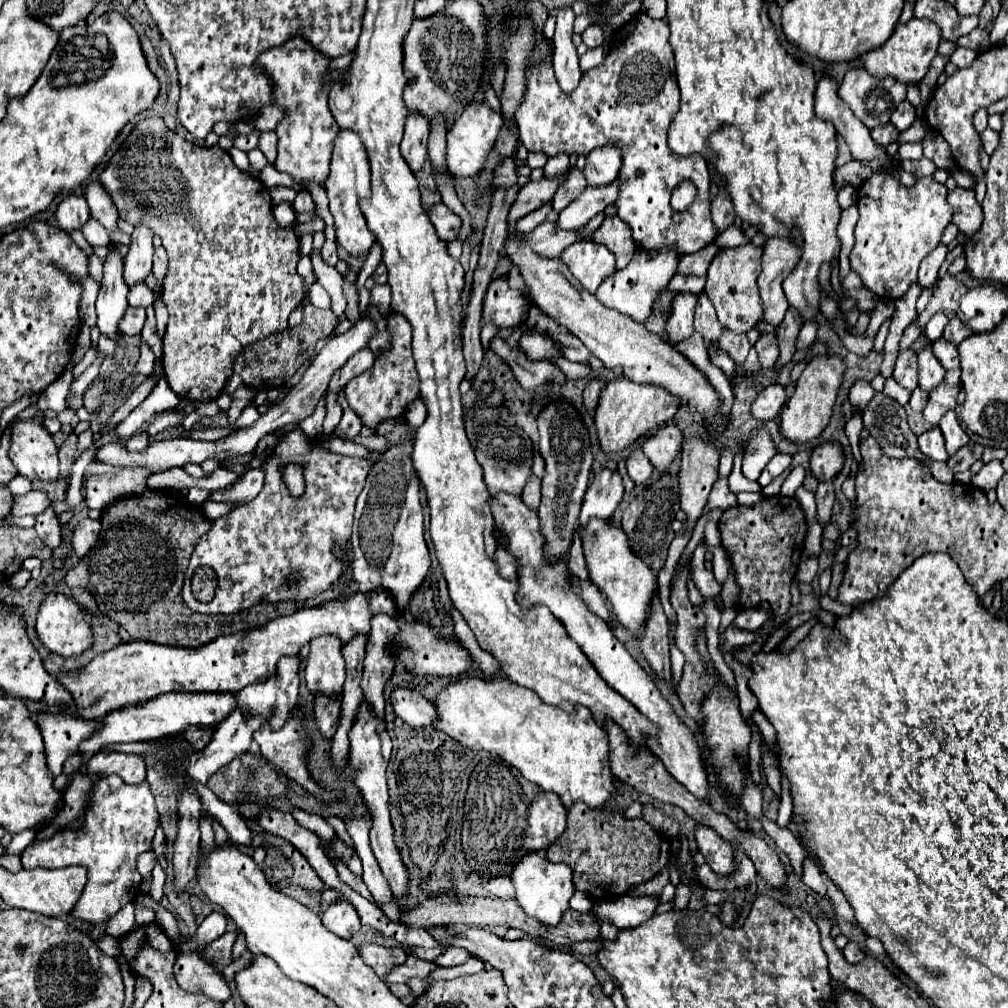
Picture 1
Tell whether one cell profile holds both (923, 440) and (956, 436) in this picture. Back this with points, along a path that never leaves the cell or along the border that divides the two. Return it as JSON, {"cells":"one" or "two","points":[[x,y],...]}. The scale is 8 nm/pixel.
{"cells":"two","points":[[939,426],[941,432],[943,433],[945,448],[949,456]]}

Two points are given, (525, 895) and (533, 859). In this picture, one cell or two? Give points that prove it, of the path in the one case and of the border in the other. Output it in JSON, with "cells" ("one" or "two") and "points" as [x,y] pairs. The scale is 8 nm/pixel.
{"cells":"one","points":[[524,887]]}

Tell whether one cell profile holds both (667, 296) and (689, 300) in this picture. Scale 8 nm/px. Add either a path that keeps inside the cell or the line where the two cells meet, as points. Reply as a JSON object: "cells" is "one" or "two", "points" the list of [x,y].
{"cells":"two","points":[[669,342],[669,335],[666,331],[666,325],[669,321],[670,313],[672,312],[672,301],[674,300],[675,294]]}

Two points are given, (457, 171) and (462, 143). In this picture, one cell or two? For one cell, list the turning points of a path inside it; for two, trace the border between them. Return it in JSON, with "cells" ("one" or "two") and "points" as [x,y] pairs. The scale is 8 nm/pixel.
{"cells":"one","points":[[456,168]]}

